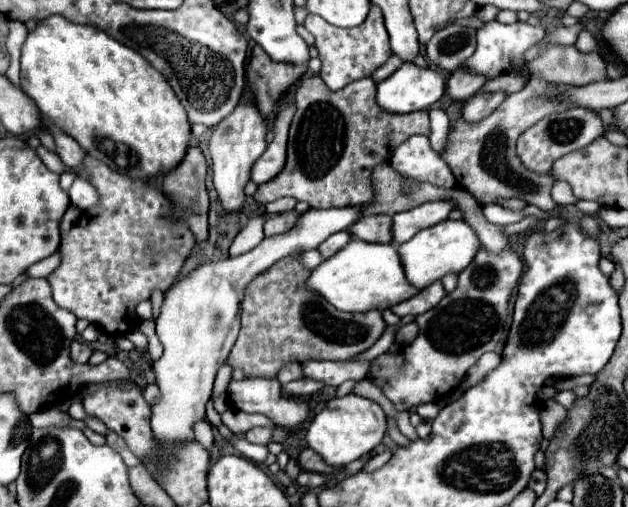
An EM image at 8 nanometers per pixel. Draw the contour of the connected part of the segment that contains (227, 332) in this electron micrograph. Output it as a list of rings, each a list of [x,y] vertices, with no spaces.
[[[360,207],[310,209],[302,215],[298,227],[276,237],[266,237],[252,251],[238,257],[202,263],[164,293],[160,317],[156,319],[156,333],[164,345],[164,355],[154,363],[162,399],[152,407],[152,431],[164,447],[172,441],[194,439],[192,425],[204,419],[204,407],[210,399],[216,373],[236,343],[240,331],[240,301],[244,299],[248,283],[278,259],[318,247],[328,235],[348,229],[348,225],[358,219]]]

